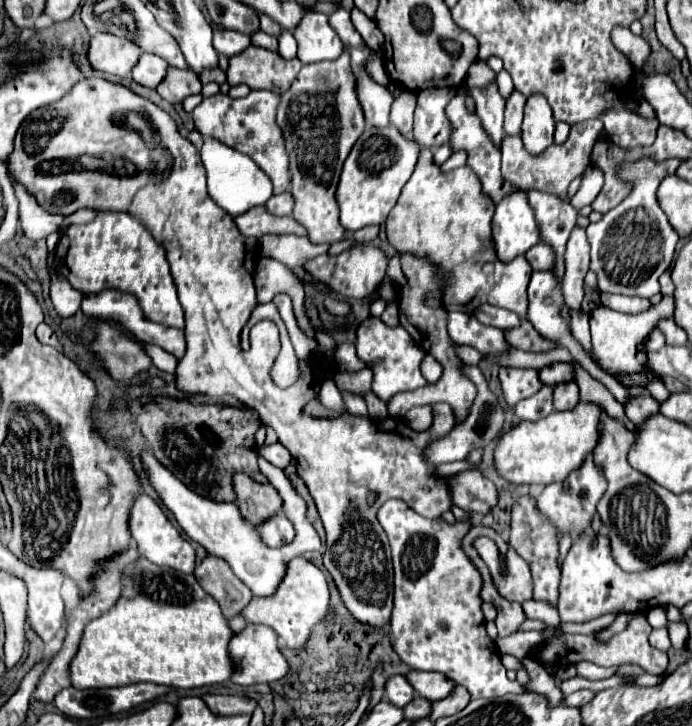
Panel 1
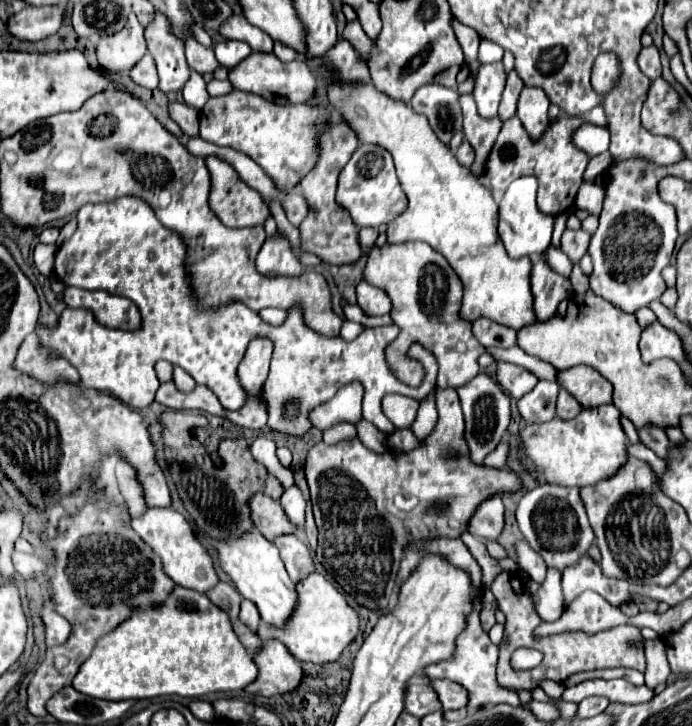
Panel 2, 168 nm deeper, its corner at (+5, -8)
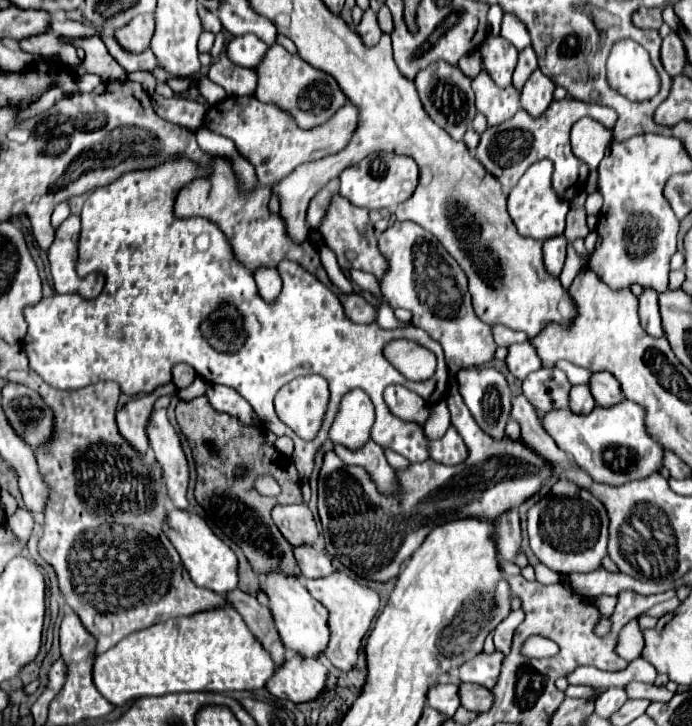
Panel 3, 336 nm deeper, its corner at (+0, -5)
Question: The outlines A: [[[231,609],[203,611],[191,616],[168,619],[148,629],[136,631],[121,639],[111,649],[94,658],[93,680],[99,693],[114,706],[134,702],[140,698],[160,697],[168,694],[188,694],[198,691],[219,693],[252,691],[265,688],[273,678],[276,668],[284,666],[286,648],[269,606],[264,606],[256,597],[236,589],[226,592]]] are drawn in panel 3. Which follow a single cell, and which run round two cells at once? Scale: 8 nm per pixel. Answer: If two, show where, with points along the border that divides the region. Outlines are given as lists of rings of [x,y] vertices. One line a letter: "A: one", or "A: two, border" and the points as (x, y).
A: two, border (231, 609), (234, 608), (239, 613), (248, 629), (270, 655), (276, 667)

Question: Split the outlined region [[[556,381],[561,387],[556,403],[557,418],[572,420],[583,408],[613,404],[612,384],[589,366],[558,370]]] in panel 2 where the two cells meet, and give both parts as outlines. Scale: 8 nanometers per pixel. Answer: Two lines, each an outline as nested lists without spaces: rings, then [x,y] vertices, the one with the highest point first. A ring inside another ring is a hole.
[[[576,365],[558,370],[556,381],[583,408],[613,404],[612,384],[589,366]]]
[[[566,389],[559,391],[556,403],[556,417],[562,420],[572,420],[581,412],[583,406],[573,398]]]

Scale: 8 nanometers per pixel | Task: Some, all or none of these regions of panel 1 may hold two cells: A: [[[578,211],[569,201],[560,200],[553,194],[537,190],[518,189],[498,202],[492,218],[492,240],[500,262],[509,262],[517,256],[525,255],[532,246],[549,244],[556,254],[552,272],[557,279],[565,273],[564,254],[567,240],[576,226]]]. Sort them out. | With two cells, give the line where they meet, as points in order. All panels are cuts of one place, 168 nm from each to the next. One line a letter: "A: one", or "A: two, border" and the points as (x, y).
A: two, border (526, 191), (525, 196), (534, 213), (542, 242)

